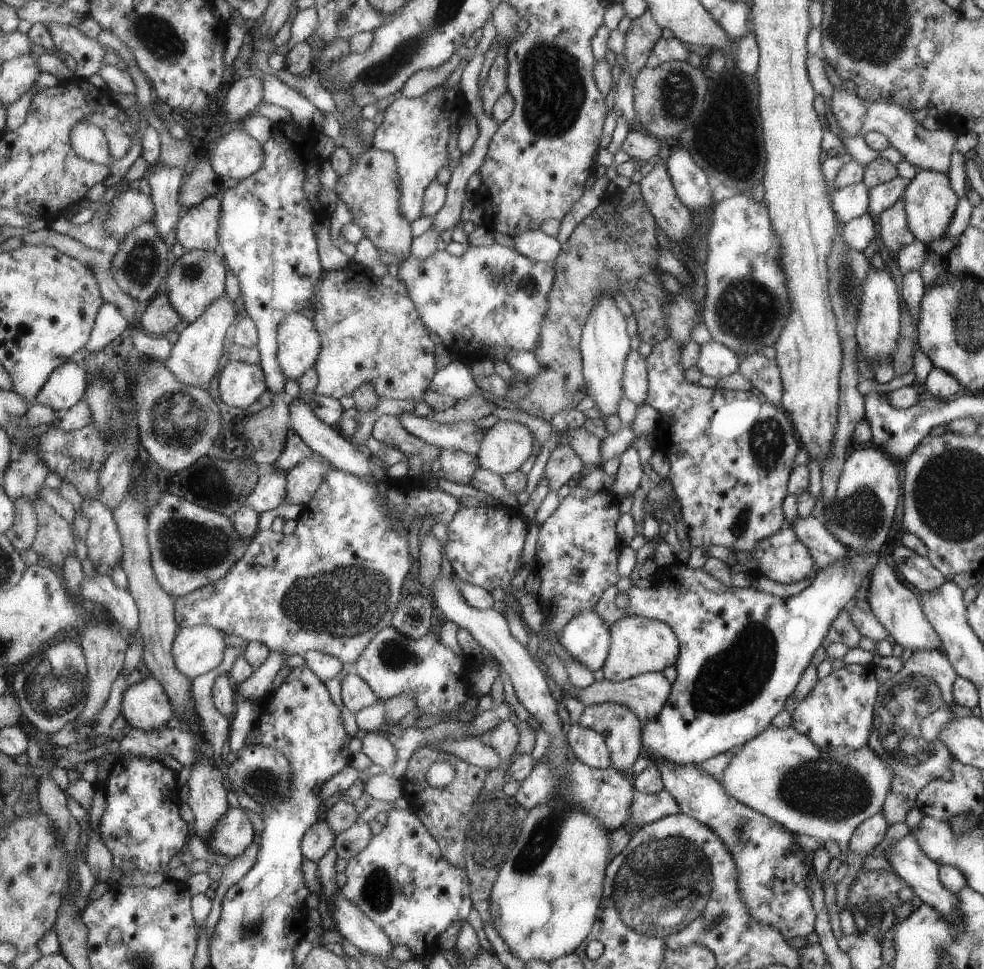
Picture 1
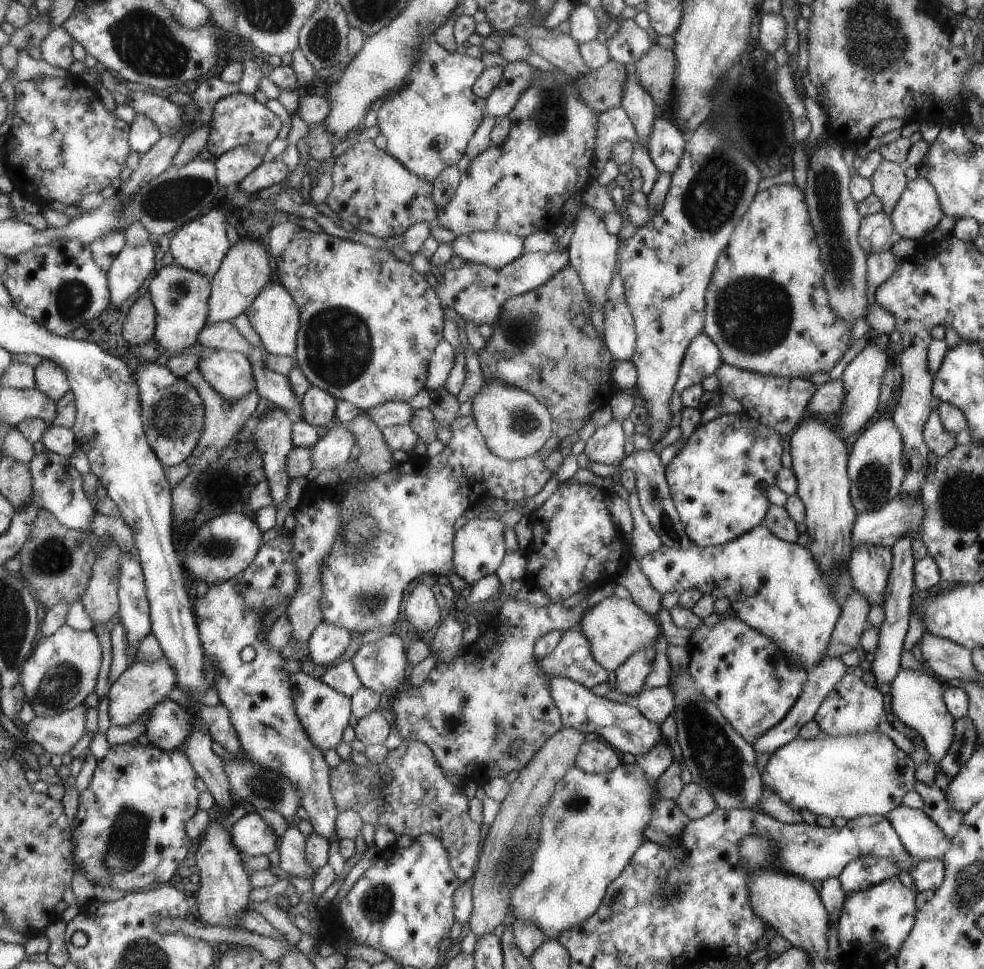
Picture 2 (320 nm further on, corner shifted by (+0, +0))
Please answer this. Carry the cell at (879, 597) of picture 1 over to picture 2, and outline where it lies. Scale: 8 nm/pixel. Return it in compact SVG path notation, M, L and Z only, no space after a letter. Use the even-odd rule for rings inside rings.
M857 545L847 562L853 590L858 590L869 604L880 606L891 568L892 550L884 546Z

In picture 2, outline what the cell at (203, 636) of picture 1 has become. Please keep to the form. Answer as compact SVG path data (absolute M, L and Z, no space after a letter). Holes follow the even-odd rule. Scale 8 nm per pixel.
M165 656L154 663L135 663L127 668L112 684L109 694L109 718L111 725L127 726L139 720L147 710L153 709L169 696L173 688L178 687L177 671Z

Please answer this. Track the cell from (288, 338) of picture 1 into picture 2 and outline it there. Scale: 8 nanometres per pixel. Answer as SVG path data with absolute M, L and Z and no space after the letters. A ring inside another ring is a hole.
M272 282L265 286L245 314L269 354L295 357L302 318L300 306L295 302L293 295L283 283Z

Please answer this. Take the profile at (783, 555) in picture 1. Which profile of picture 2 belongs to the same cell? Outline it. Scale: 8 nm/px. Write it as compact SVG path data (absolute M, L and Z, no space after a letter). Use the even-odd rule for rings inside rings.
M764 524L754 526L732 541L706 547L695 544L681 548L667 548L661 545L652 553L638 560L645 578L660 595L677 593L689 589L698 590L702 595L725 598L731 615L737 617L754 631L771 639L782 650L789 663L806 671L819 664L830 644L832 630L840 618L840 602L830 593L827 580L821 574L812 554L796 543L782 541Z

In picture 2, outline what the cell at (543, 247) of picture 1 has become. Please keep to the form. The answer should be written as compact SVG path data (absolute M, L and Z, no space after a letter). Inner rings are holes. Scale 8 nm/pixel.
M481 231L455 238L452 244L452 258L458 257L464 263L474 262L493 268L501 268L513 262L523 252L523 239L511 233Z

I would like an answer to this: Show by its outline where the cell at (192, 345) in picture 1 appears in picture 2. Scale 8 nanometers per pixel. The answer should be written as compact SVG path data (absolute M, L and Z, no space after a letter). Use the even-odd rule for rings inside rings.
M249 234L239 238L229 249L219 272L212 279L212 293L208 300L210 306L208 324L233 321L239 314L245 313L265 286L270 283L271 274L273 274L271 258L269 258L269 254L265 254L265 246L261 244L261 239L251 237Z

